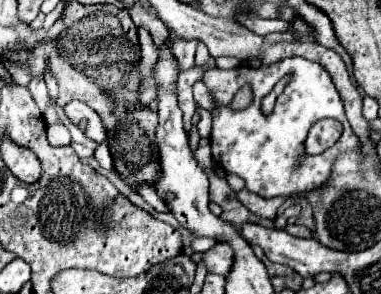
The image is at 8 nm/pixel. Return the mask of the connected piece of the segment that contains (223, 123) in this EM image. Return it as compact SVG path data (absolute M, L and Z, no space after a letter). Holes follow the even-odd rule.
M291 57L285 61L277 61L271 65L261 65L257 69L241 65L229 71L223 71L219 67L205 69L203 83L209 89L215 109L211 109L213 117L213 129L211 129L211 153L213 161L223 167L227 173L239 175L245 181L245 187L265 199L271 197L291 197L299 193L315 191L323 185L327 185L331 167L335 159L341 153L357 151L361 149L359 137L353 133L345 113L343 113L343 101L339 97L339 91L327 73L327 69L315 61L307 61L303 57ZM293 73L291 83L285 87L285 91L277 97L275 109L271 115L265 115L261 111L261 101L265 95L271 93L275 83L287 75ZM249 83L253 87L253 103L243 111L233 111L229 103L233 101L235 93ZM319 119L337 119L343 125L341 139L327 149L321 155L307 155L305 153L305 139L309 129Z

